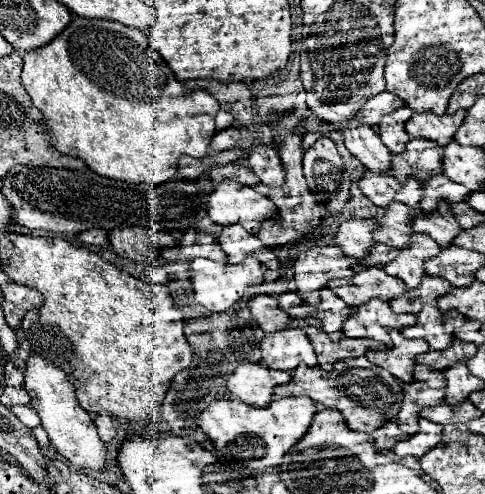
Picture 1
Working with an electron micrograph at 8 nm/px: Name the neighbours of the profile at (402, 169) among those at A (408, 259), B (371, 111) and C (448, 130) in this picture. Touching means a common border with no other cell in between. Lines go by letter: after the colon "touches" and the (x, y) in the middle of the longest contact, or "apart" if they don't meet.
A: apart
B: apart
C: touches (428, 139)

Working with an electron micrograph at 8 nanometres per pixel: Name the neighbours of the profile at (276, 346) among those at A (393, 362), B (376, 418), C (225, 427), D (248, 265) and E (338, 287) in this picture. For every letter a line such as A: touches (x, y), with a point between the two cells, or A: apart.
A: apart
B: touches (305, 365)
C: apart
D: apart
E: apart

